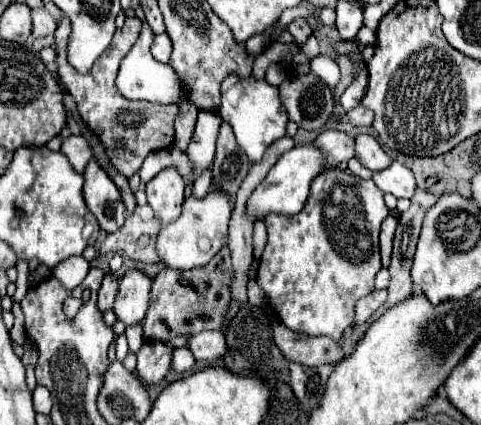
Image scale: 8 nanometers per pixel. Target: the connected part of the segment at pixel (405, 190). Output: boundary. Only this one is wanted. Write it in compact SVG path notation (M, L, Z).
M394 161L390 167L386 167L382 171L376 171L372 181L376 183L376 187L382 193L392 193L398 199L400 197L410 199L414 195L414 189L416 189L414 173L406 165L398 163L398 161Z

